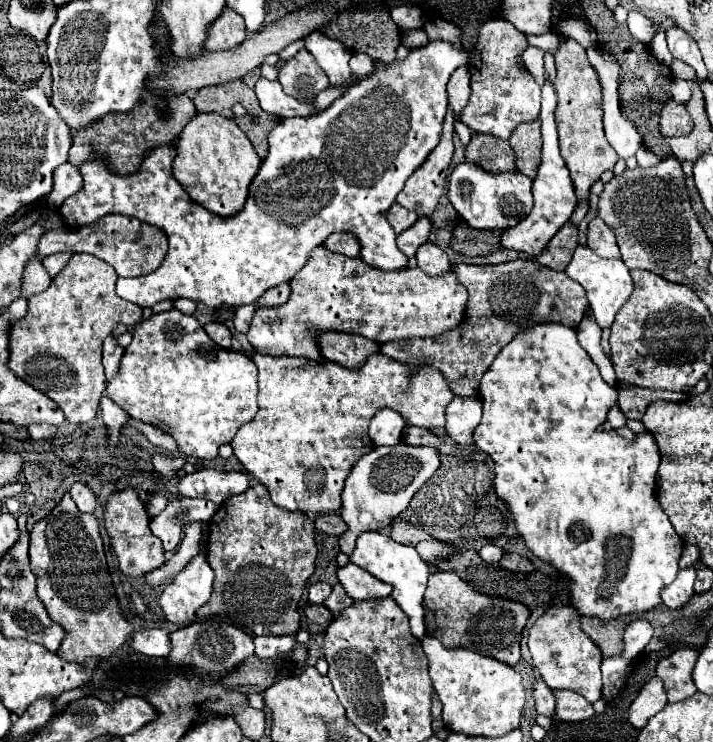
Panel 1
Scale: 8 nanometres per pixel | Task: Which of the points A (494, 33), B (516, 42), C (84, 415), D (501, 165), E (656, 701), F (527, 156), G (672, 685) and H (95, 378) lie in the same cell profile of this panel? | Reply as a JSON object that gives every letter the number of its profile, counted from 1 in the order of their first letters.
{"A":1,"B":1,"C":2,"D":3,"E":4,"F":5,"G":6,"H":2}

